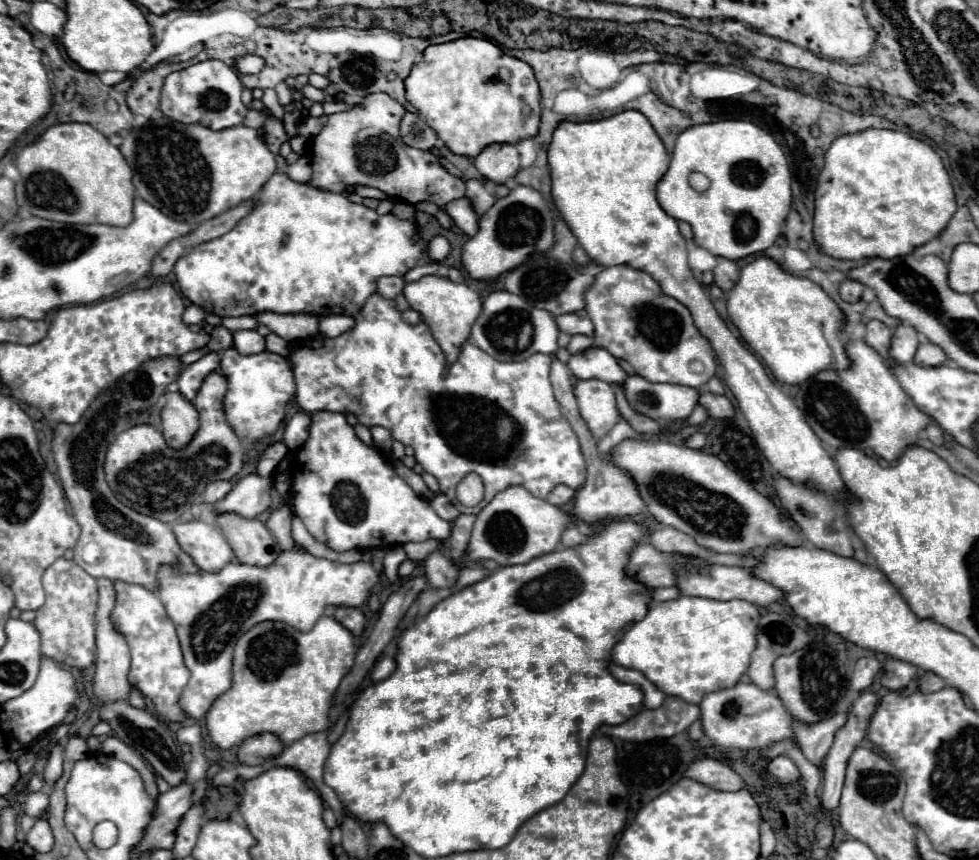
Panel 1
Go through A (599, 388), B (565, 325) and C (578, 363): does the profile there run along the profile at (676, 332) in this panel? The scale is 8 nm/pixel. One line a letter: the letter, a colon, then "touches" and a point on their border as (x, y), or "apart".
A: apart
B: touches (591, 321)
C: touches (609, 352)

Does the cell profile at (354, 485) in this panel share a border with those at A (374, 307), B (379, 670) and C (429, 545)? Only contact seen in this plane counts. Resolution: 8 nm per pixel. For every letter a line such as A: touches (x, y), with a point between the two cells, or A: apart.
A: touches (327, 410)
B: apart
C: touches (423, 540)

